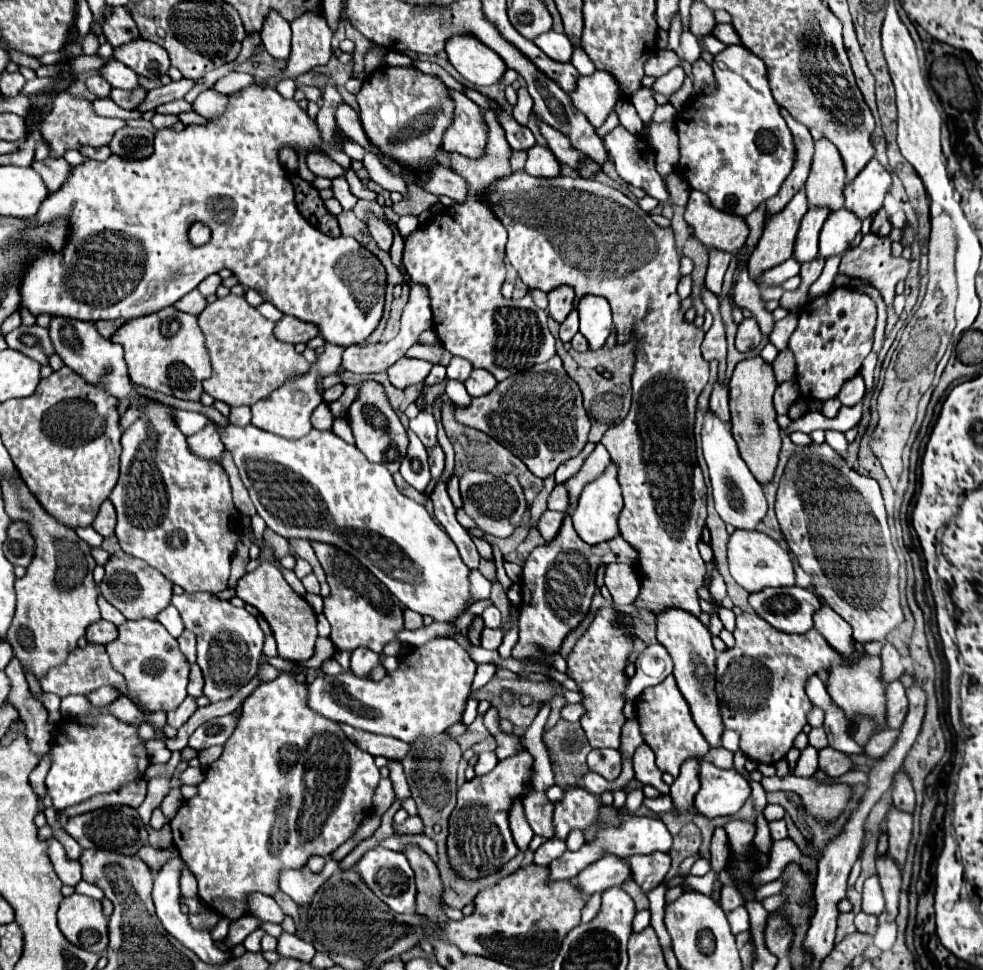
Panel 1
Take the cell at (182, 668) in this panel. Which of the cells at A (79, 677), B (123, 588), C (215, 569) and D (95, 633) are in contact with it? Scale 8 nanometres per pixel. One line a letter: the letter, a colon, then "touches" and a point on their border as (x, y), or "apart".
A: touches (117, 670)
B: touches (141, 619)
C: apart
D: touches (116, 638)

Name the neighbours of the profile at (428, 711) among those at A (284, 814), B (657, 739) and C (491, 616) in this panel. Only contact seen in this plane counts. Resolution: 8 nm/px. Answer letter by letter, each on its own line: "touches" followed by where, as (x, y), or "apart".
A: touches (316, 710)
B: apart
C: apart

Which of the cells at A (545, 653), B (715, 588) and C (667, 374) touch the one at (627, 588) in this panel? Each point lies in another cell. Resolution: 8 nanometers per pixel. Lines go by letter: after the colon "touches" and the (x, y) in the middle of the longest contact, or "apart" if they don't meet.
A: touches (622, 563)
B: apart
C: touches (638, 592)

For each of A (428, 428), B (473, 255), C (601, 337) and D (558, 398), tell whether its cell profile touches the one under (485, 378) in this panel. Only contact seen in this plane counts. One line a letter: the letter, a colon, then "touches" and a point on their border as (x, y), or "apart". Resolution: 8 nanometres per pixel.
A: apart
B: touches (487, 371)
C: apart
D: touches (487, 393)

